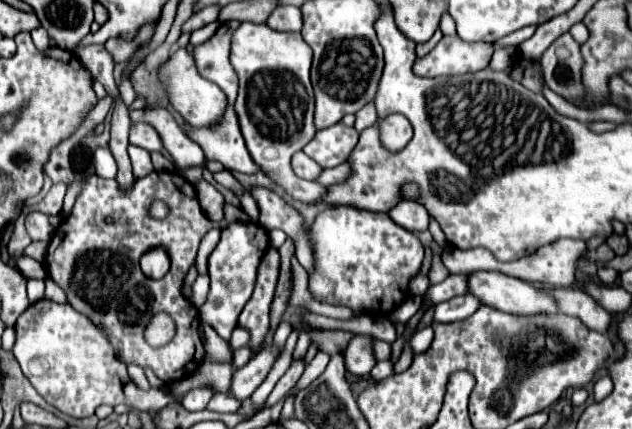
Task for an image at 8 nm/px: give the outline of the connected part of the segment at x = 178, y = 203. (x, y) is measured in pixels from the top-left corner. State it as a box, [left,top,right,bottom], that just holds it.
[45,171,253,383]

